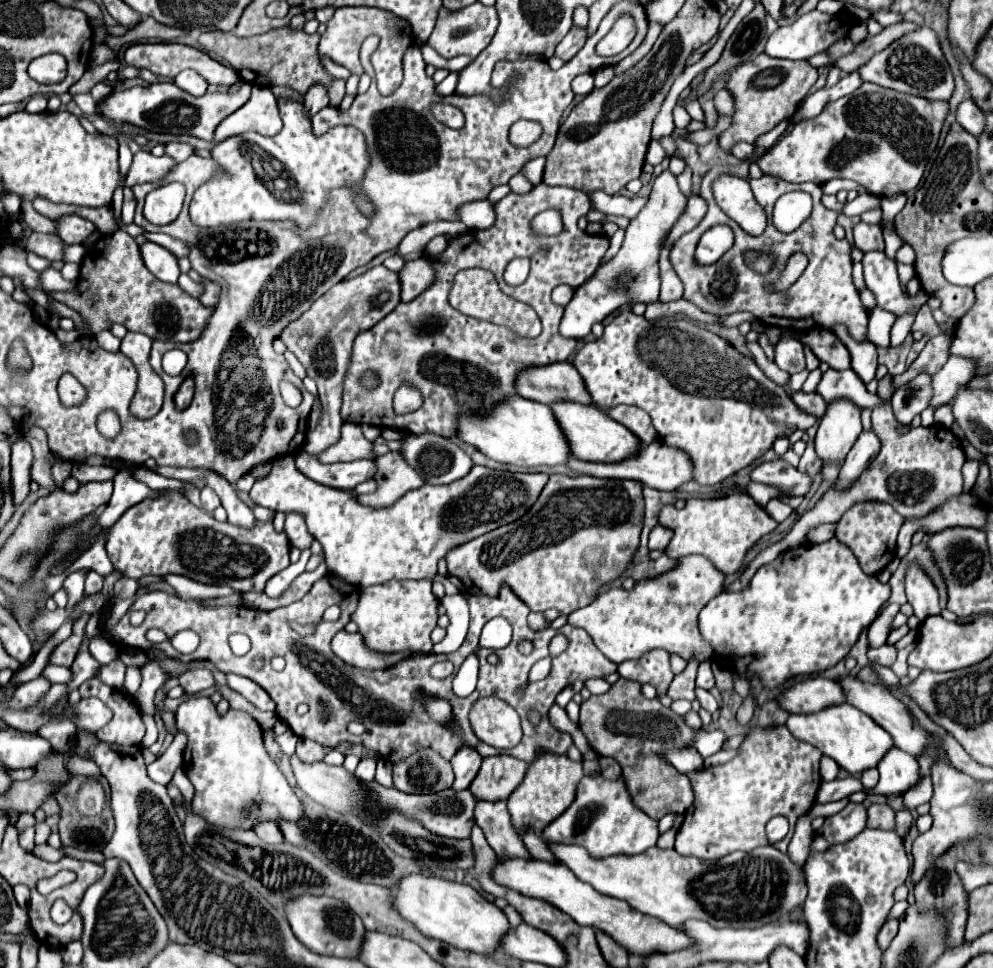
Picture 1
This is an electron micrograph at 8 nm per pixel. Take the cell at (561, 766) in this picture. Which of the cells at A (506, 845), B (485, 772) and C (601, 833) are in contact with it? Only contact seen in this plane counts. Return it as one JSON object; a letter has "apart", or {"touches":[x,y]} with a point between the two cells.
{"A":{"touches":[512,819]},"B":{"touches":[519,782]},"C":{"touches":[565,808]}}

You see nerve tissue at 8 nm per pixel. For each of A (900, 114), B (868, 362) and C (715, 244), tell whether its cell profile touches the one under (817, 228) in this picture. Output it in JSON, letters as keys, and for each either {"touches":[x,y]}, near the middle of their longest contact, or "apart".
{"A":{"touches":[790,181]},"B":{"touches":[848,332]},"C":{"touches":[724,253]}}

